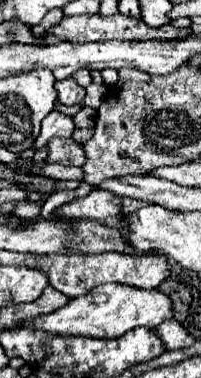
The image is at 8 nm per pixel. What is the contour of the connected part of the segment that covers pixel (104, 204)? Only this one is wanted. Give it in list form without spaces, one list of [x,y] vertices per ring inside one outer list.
[[[94,189],[90,195],[62,205],[60,215],[68,215],[72,219],[90,217],[90,219],[106,221],[108,217],[118,217],[120,207],[122,207],[120,197],[116,197],[116,195],[112,195],[110,191],[104,191],[104,189]]]

